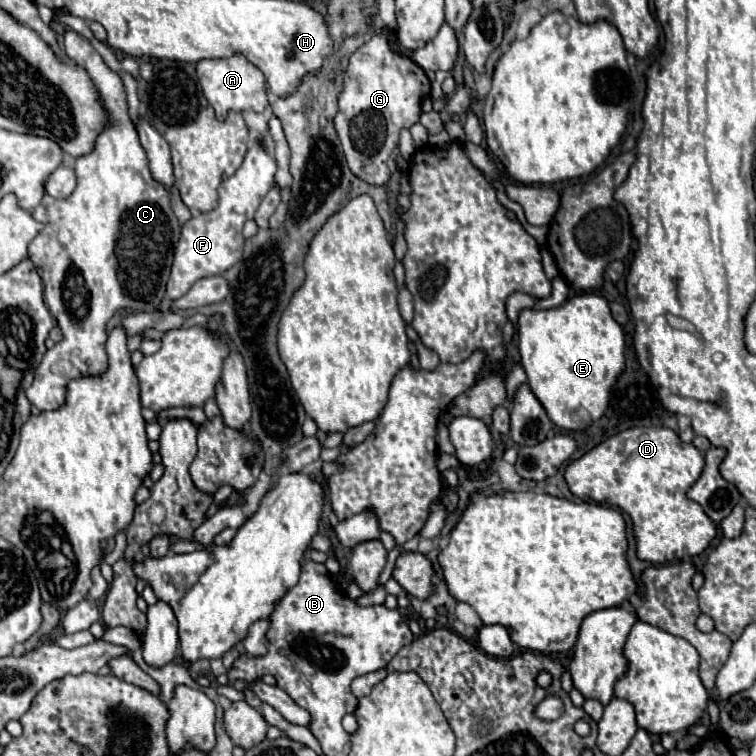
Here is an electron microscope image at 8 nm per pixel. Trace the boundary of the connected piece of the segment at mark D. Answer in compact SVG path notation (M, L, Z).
M651 426L651 428L629 428L611 436L609 440L595 446L591 452L571 462L565 472L565 480L571 492L579 498L591 498L595 502L619 506L625 510L635 526L637 538L637 556L651 564L665 564L681 560L683 556L701 554L711 540L717 536L715 522L703 512L703 508L687 498L687 490L693 486L697 476L701 476L705 462L701 452L693 444L681 442L675 430Z

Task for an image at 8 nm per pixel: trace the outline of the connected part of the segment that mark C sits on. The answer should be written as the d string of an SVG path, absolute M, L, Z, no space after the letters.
M67 30L63 38L65 38L65 54L71 60L75 60L75 64L83 66L89 72L91 80L101 92L105 108L111 116L111 124L97 138L95 150L91 154L77 158L75 192L65 200L57 200L45 194L39 206L31 214L37 222L45 226L29 244L29 258L33 260L33 264L41 274L45 304L49 312L55 316L63 332L63 340L57 342L51 350L47 350L47 354L43 356L43 362L37 366L31 388L25 392L29 402L39 410L61 408L65 404L69 380L75 380L81 376L99 376L107 370L107 354L105 354L107 322L117 312L125 310L125 312L141 314L141 312L157 312L161 308L161 302L165 296L165 284L169 280L169 268L173 262L173 250L179 242L179 232L181 232L179 222L171 210L169 192L161 184L157 184L149 172L145 150L141 148L137 130L131 124L131 118L127 114L125 88L119 74L115 74L103 62L103 58L95 52L91 42L81 34Z

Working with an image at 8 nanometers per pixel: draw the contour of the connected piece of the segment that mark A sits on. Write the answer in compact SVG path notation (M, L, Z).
M235 54L231 58L221 58L221 60L201 60L197 64L197 76L203 88L203 96L215 108L219 120L225 120L227 112L231 110L263 112L269 106L265 74L259 68L255 68L251 62L247 62L241 54Z

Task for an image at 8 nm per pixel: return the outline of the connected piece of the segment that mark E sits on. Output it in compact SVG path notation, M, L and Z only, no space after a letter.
M589 292L567 300L553 310L525 308L519 314L519 352L527 384L545 408L551 422L565 432L581 432L599 420L609 408L611 388L625 370L625 336L621 326L611 318L609 304L603 296Z

